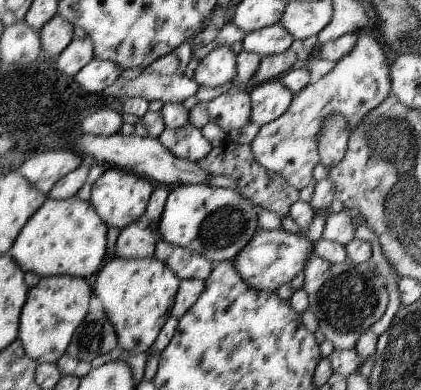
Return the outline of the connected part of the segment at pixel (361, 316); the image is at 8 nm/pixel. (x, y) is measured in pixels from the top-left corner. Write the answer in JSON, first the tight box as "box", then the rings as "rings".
{"box":[302,254,388,350],"rings":[[[316,254],[306,261],[303,274],[302,288],[309,297],[309,311],[316,316],[326,341],[331,341],[335,350],[354,350],[359,336],[366,333],[386,311],[388,291],[384,278],[375,273],[370,262],[333,264]]]}

